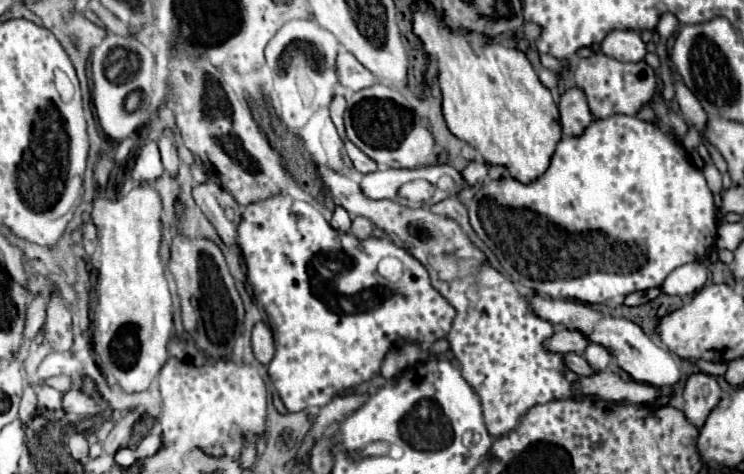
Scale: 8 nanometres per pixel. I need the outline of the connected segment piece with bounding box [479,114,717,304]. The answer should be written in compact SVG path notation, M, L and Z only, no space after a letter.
M615 114L605 120L595 120L579 138L563 136L557 144L557 152L551 158L549 170L539 176L531 184L521 184L505 174L499 180L491 180L481 186L479 194L483 198L495 200L503 208L523 208L531 210L557 228L563 228L571 234L599 230L609 238L621 244L639 244L645 250L645 264L629 274L595 274L591 278L583 278L581 286L567 286L567 298L575 298L589 304L601 304L619 294L631 294L637 290L647 290L661 286L671 270L677 266L699 262L709 258L715 246L717 236L717 210L713 204L713 194L707 186L707 180L699 168L687 156L687 150L671 136L663 134L655 124L643 122L635 116Z

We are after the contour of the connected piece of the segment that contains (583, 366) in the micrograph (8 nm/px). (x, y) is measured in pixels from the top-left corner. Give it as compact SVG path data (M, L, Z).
M567 352L563 354L563 362L569 370L573 370L577 376L583 376L583 374L591 374L591 366L587 366L587 360L575 352Z

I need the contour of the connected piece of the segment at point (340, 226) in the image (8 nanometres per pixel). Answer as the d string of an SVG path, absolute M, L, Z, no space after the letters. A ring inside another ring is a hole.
M337 206L337 208L335 208L333 218L331 218L331 226L333 226L335 230L349 232L349 228L351 228L351 216L347 214L347 210L345 210L345 208L341 208L341 206Z

